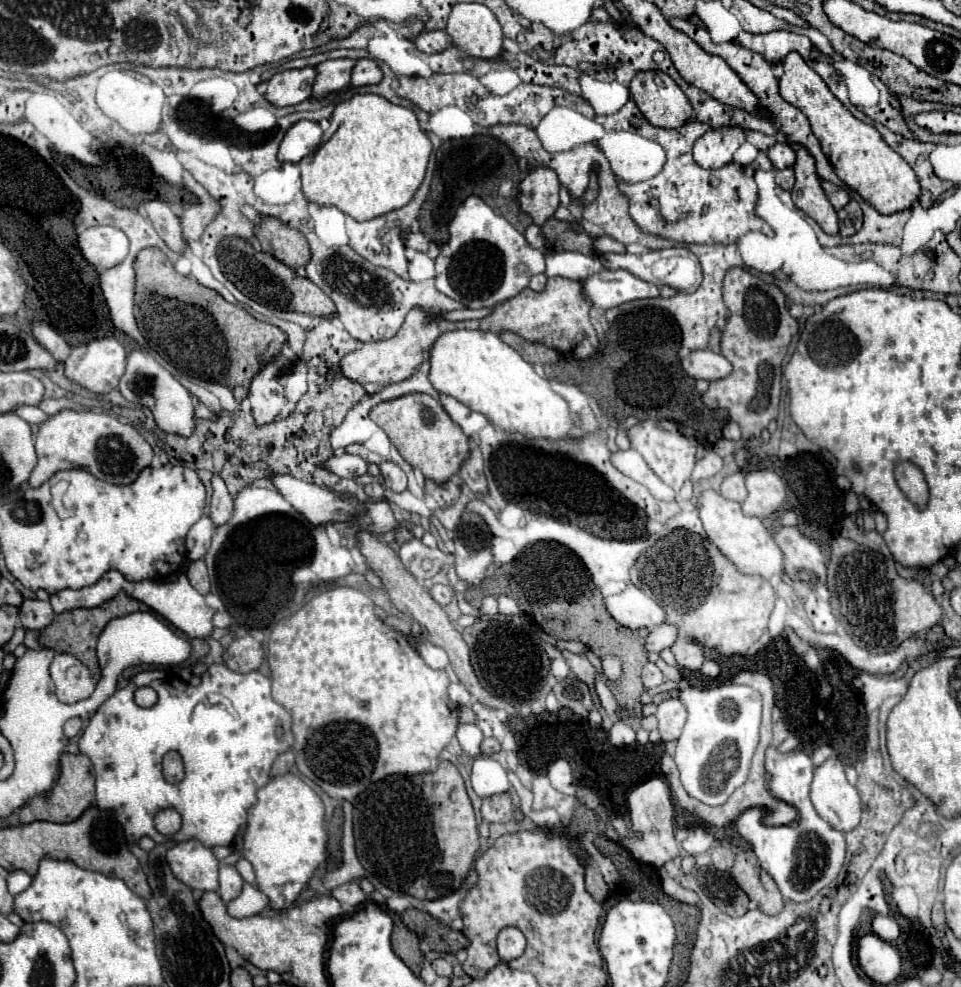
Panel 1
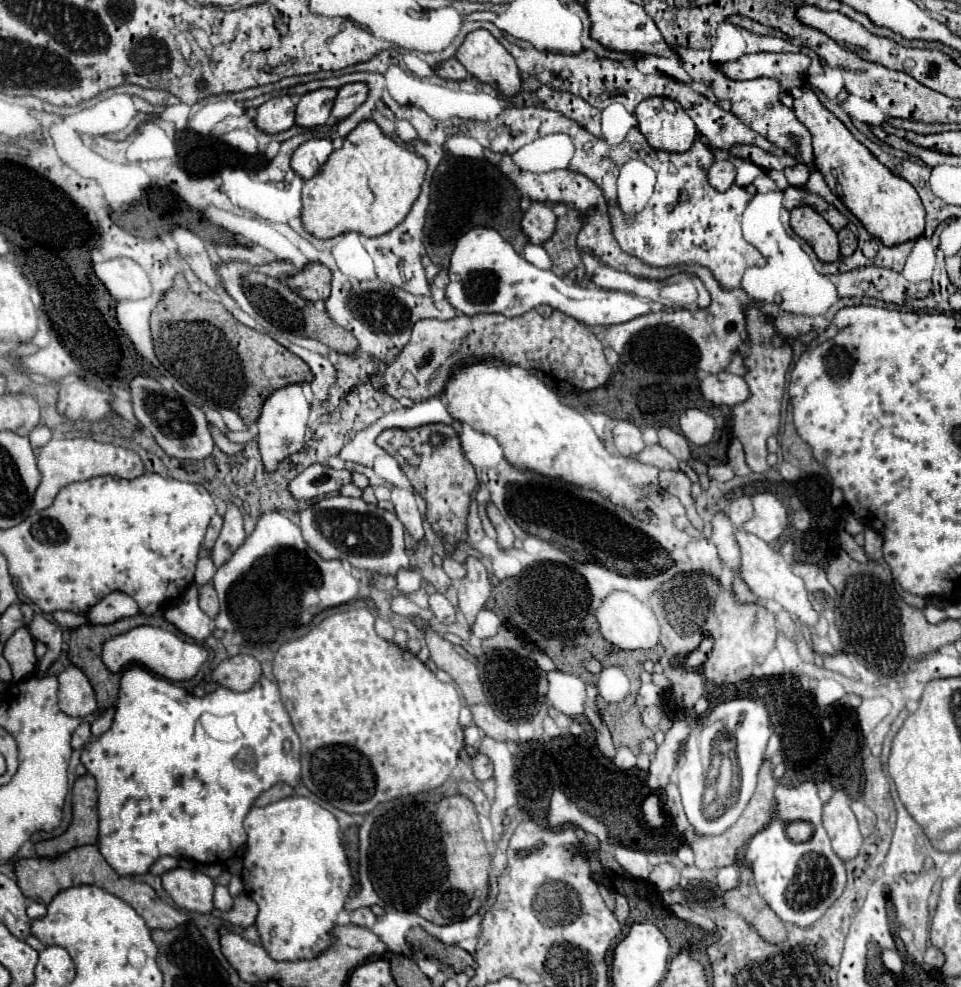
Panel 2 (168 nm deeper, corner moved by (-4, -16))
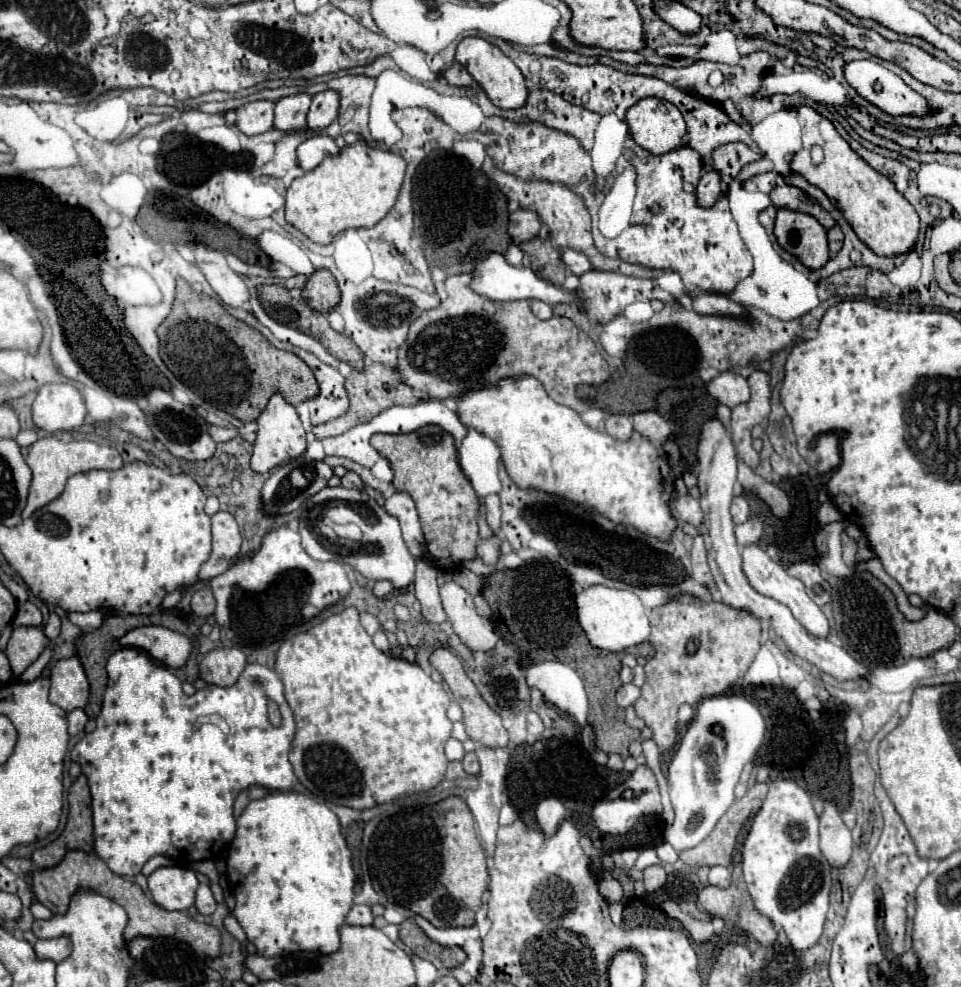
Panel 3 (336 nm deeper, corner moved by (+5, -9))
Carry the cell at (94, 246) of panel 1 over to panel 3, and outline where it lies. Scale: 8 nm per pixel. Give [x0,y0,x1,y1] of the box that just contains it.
[100,267,164,315]

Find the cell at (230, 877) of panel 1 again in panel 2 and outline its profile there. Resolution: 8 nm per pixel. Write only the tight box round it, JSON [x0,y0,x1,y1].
[213,886,233,912]

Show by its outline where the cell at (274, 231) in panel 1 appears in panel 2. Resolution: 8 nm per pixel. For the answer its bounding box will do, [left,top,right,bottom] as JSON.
[287,262,331,302]

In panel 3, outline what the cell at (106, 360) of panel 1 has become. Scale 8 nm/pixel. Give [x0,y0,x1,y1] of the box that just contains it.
[32,383,84,433]

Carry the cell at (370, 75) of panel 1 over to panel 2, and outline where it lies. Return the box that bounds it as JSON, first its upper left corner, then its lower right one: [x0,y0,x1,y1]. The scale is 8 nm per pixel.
[333,82,369,120]

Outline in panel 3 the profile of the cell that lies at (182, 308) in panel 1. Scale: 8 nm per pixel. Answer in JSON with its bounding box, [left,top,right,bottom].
[160,279,318,421]

